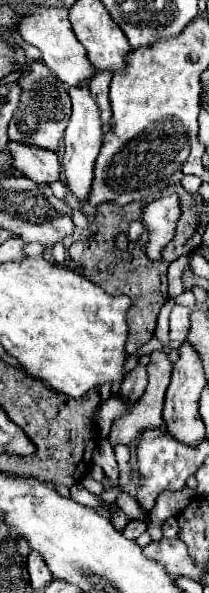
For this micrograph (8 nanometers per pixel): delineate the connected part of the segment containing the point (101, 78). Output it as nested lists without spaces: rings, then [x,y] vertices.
[[[100,72],[88,84],[88,90],[90,90],[92,98],[96,100],[96,104],[100,108],[102,124],[110,124],[110,116],[112,116],[110,102],[108,102],[108,86],[110,86],[110,80],[112,80],[112,74],[110,72]]]

